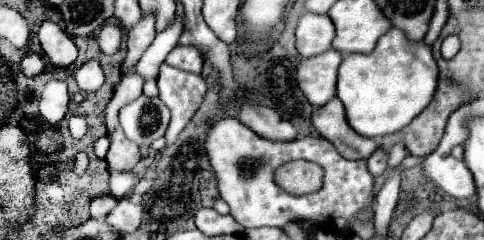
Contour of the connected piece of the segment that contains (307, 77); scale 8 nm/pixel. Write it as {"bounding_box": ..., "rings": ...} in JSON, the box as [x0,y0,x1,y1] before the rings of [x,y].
{"bounding_box":[297,49,343,105],"rings":[[[335,49],[301,61],[297,69],[297,83],[311,105],[325,105],[337,95],[337,69],[341,61],[343,55]]]}

